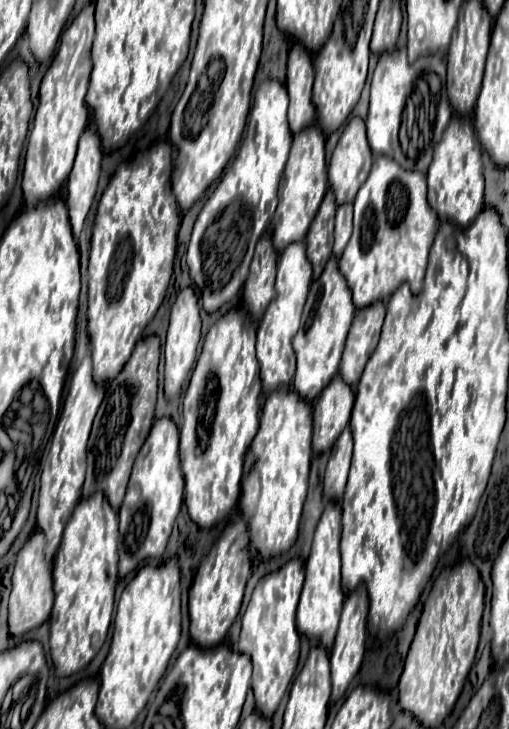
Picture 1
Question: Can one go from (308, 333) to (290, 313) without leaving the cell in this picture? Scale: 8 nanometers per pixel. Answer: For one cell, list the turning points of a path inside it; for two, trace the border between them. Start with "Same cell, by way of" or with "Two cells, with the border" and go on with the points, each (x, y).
Two cells, with the border (291, 387), (296, 374), (296, 356), (292, 341), (295, 334), (299, 331), (304, 305), (306, 304), (313, 280)

